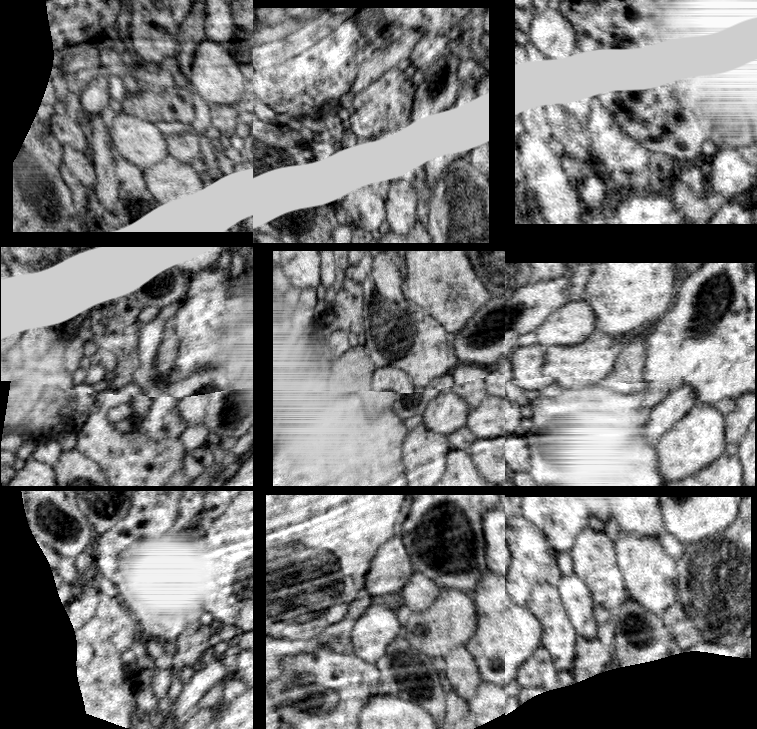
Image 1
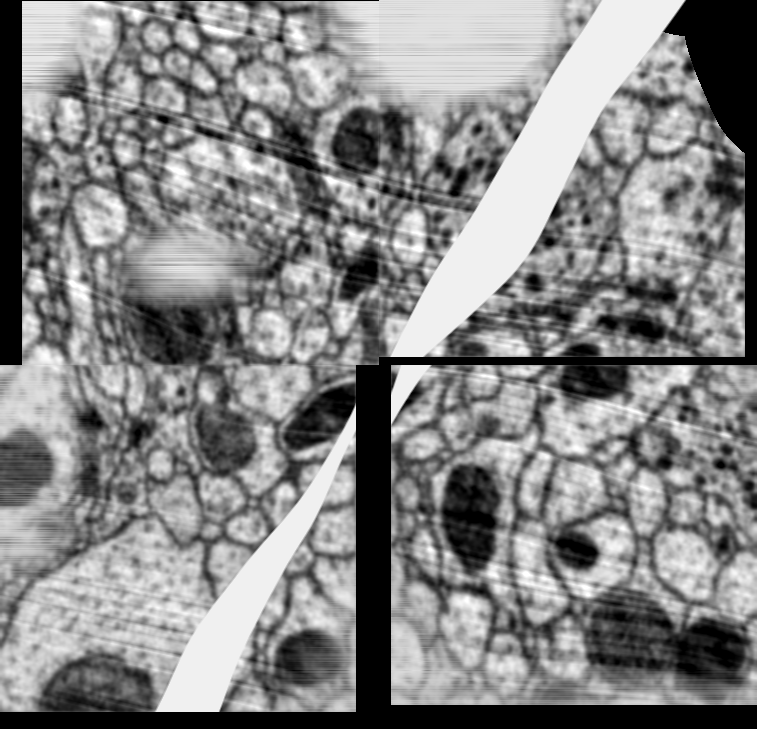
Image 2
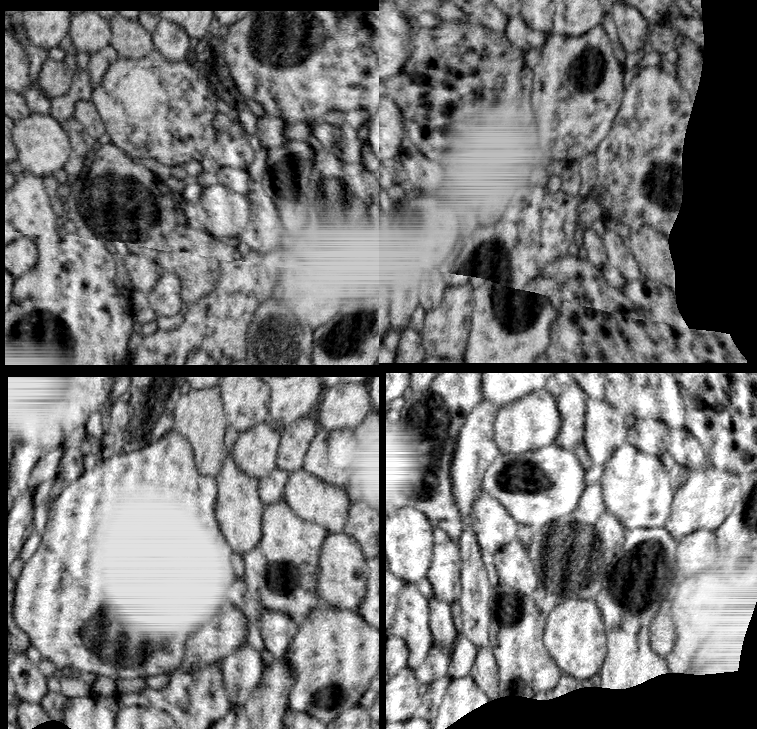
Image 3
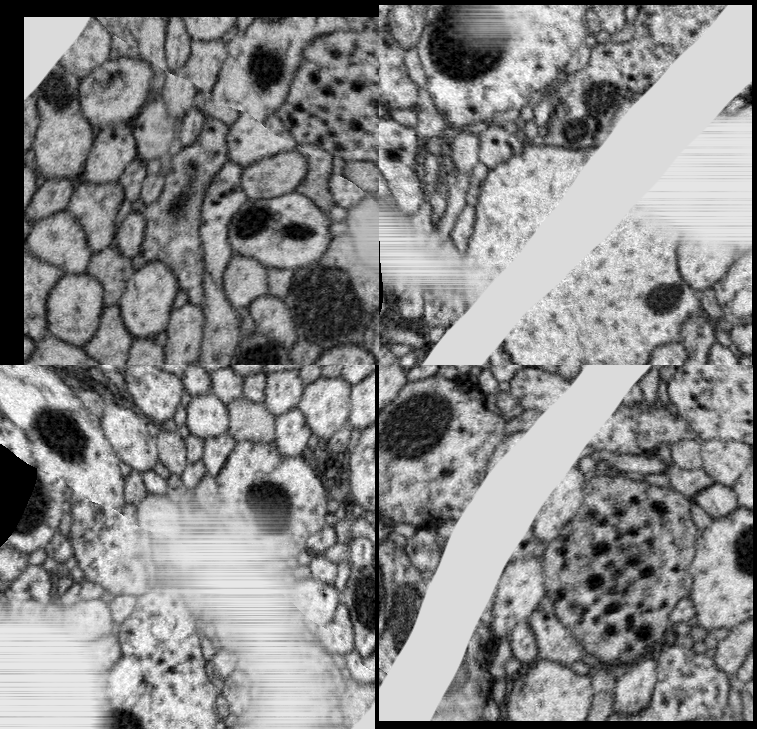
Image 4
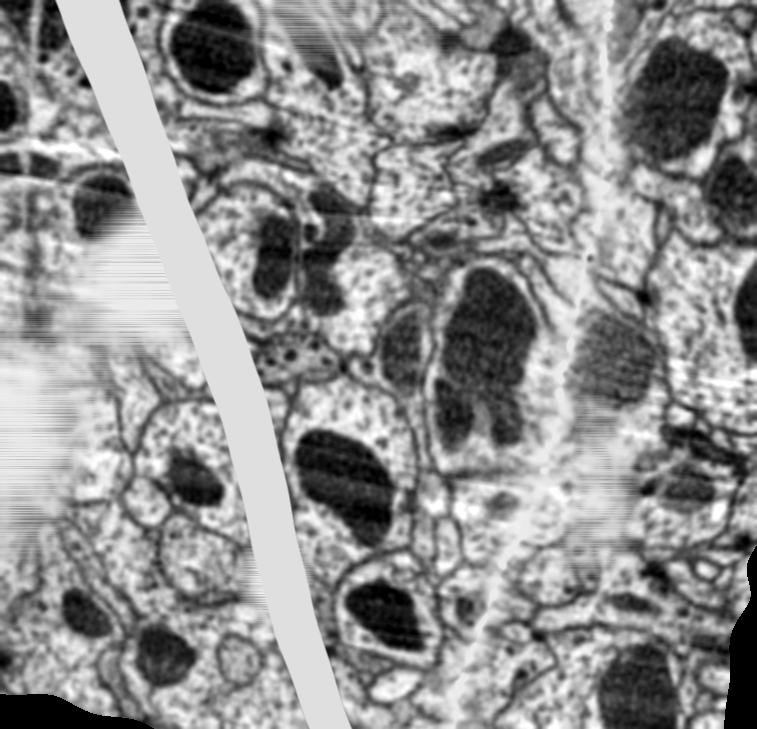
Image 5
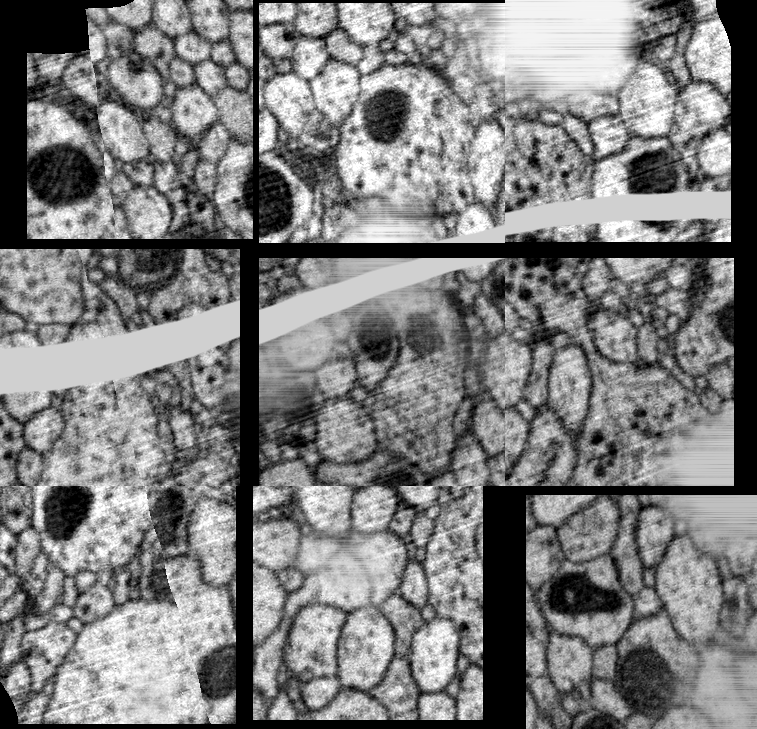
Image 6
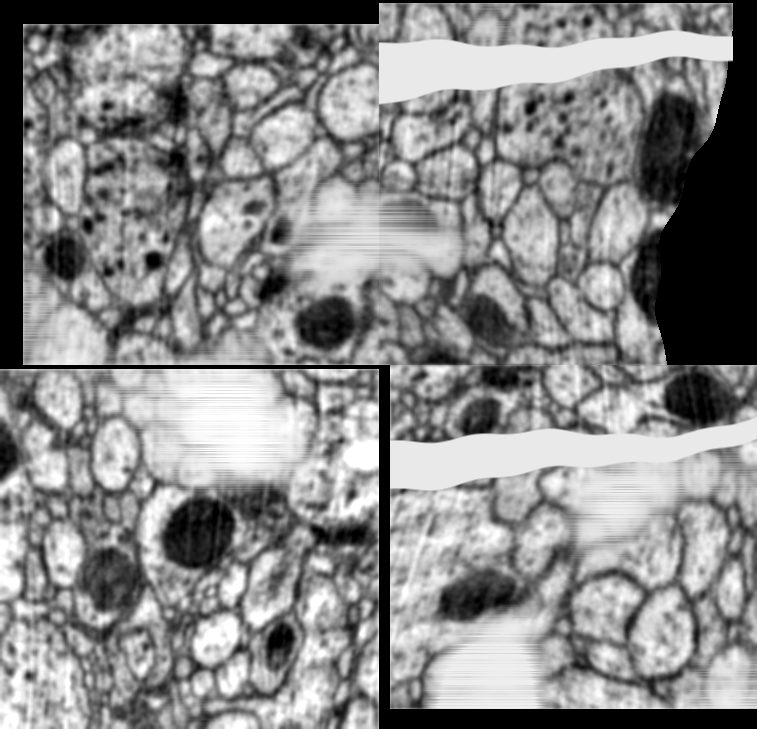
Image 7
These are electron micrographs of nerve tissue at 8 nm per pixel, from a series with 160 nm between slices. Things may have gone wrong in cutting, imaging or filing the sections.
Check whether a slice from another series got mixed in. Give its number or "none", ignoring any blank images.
5

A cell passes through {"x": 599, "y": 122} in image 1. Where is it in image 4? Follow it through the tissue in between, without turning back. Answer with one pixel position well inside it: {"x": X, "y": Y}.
{"x": 557, "y": 644}

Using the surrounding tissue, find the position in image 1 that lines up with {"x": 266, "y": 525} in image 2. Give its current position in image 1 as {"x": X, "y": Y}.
{"x": 445, "y": 419}

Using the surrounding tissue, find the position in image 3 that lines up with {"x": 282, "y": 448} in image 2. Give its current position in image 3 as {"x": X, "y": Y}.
{"x": 325, "y": 359}

